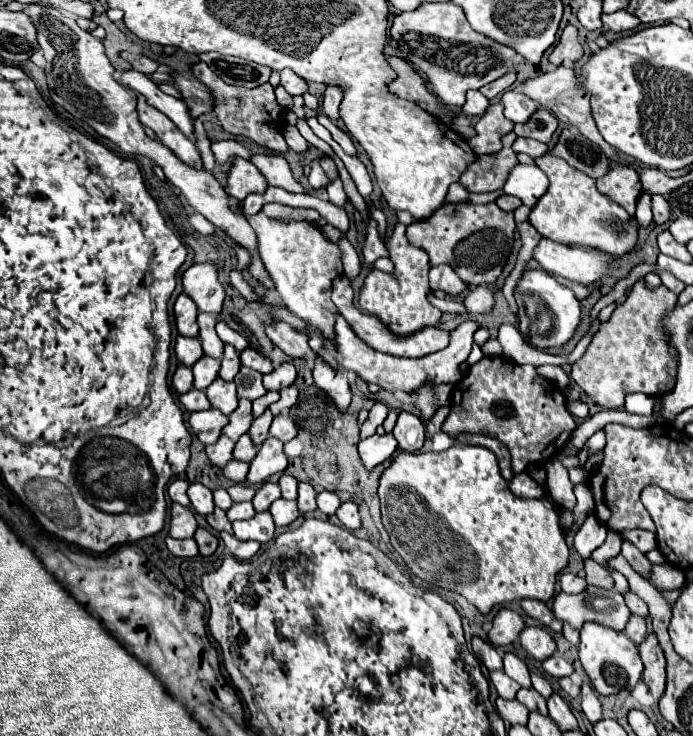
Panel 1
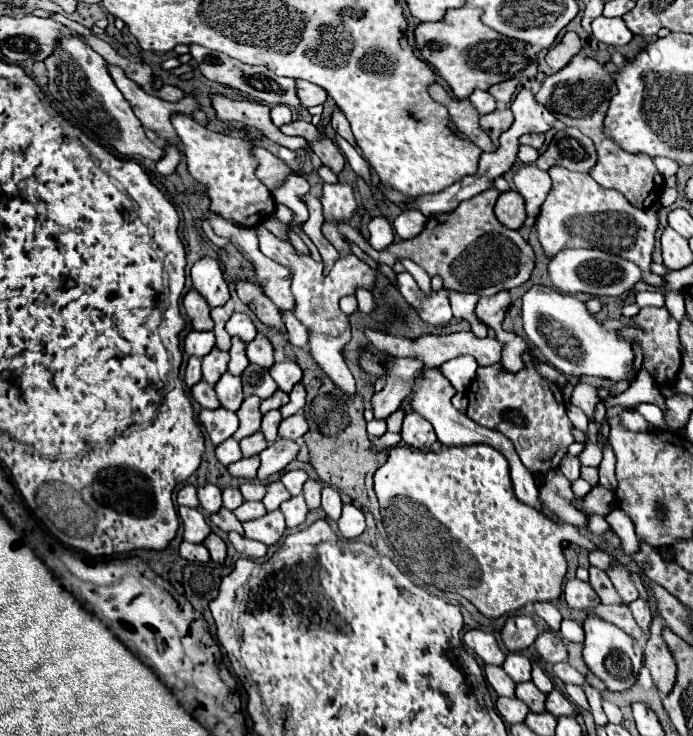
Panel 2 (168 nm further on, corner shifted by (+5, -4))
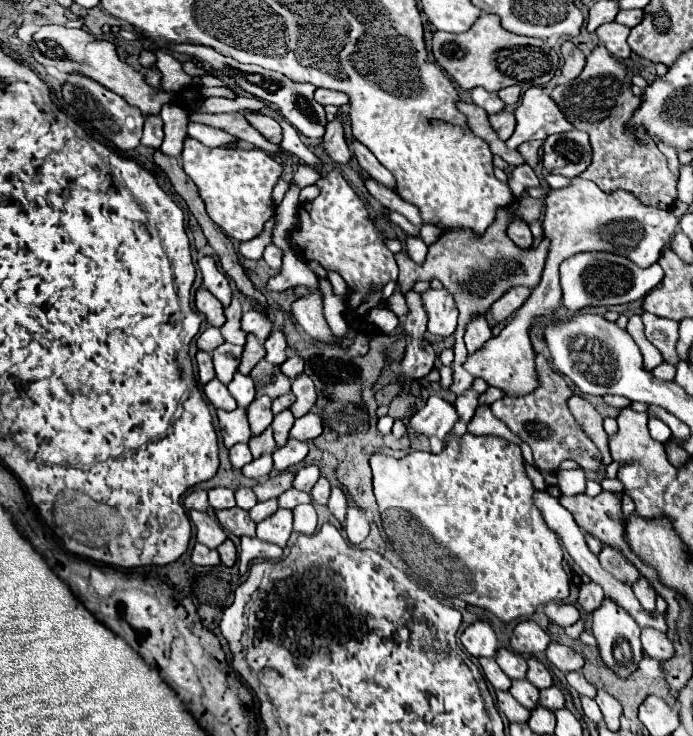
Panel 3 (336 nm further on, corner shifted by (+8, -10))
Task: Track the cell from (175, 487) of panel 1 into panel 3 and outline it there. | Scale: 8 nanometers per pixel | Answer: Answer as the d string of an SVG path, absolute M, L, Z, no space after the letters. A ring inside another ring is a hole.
M194 490L190 492L184 500L182 500L184 508L186 510L200 510L200 512L206 512L208 510L208 496L206 496L206 490Z

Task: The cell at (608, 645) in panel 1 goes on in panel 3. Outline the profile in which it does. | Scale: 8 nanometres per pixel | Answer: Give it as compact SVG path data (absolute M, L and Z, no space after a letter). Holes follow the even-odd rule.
M604 600L602 606L592 612L592 634L598 640L598 652L600 652L602 662L608 668L612 668L620 678L626 680L636 670L636 664L644 656L642 646L640 646L640 626L612 600Z

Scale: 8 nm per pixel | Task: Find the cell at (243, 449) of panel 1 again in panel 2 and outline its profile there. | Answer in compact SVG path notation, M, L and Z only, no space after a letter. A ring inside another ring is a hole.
M255 432L253 436L247 436L247 438L243 438L241 442L241 450L243 450L243 456L255 456L255 454L259 454L259 452L263 452L265 448L267 448L267 442L265 442L265 436L261 434L261 432Z

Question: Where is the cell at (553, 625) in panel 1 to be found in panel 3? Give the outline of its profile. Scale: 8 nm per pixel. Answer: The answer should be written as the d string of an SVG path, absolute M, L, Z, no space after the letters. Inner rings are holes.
M550 602L544 606L544 614L560 628L572 626L580 618L578 608L574 604L568 604L568 602Z

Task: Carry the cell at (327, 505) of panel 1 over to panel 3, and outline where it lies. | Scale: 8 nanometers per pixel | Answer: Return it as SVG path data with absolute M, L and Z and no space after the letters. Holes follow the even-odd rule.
M332 488L332 492L330 492L330 498L328 498L328 510L334 514L334 518L338 520L338 522L344 522L344 518L346 518L346 508L348 508L348 504L346 504L346 494L342 492L342 488Z

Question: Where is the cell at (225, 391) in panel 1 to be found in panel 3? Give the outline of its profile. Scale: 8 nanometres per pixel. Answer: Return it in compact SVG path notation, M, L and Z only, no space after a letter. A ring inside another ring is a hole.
M236 372L236 376L228 384L228 392L232 394L240 408L246 408L254 400L254 382L250 376Z

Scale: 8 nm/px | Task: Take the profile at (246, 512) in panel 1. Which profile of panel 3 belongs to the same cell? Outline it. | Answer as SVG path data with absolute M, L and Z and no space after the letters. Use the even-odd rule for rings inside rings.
M272 498L272 500L268 500L268 502L258 502L254 508L248 510L248 514L250 514L250 518L252 518L254 522L262 522L262 520L270 518L276 510L278 510L278 504L276 504L276 500Z

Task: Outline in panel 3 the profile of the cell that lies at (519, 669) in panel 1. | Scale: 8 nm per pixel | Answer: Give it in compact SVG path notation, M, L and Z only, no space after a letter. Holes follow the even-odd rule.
M500 648L498 654L496 654L496 662L498 666L502 668L502 672L510 678L510 680L520 680L520 678L526 678L526 660L512 652L512 650L506 650L506 648Z

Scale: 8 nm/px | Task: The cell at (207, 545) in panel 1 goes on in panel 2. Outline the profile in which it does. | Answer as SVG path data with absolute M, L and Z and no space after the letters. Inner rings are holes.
M211 534L207 538L207 542L203 542L203 544L209 548L213 562L217 562L217 564L223 564L225 562L225 558L227 558L227 546L225 546L225 542L223 542L221 536Z

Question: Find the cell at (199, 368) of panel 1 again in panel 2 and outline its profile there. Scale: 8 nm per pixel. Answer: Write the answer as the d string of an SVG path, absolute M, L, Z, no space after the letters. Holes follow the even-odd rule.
M213 348L207 356L203 356L203 380L217 384L229 364L229 352Z

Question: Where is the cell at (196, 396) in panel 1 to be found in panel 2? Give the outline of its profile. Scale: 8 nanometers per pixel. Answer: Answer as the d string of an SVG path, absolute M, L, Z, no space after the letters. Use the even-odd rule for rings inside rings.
M201 380L199 384L195 384L195 386L191 388L191 394L193 394L193 400L195 400L197 404L201 404L203 408L219 408L219 398L217 398L217 394L215 394L213 384Z

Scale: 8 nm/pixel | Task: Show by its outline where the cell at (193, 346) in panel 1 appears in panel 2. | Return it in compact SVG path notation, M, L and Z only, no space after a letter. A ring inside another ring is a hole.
M189 332L185 338L185 352L189 356L199 356L203 358L205 354L211 352L211 348L215 346L215 334L213 332Z

